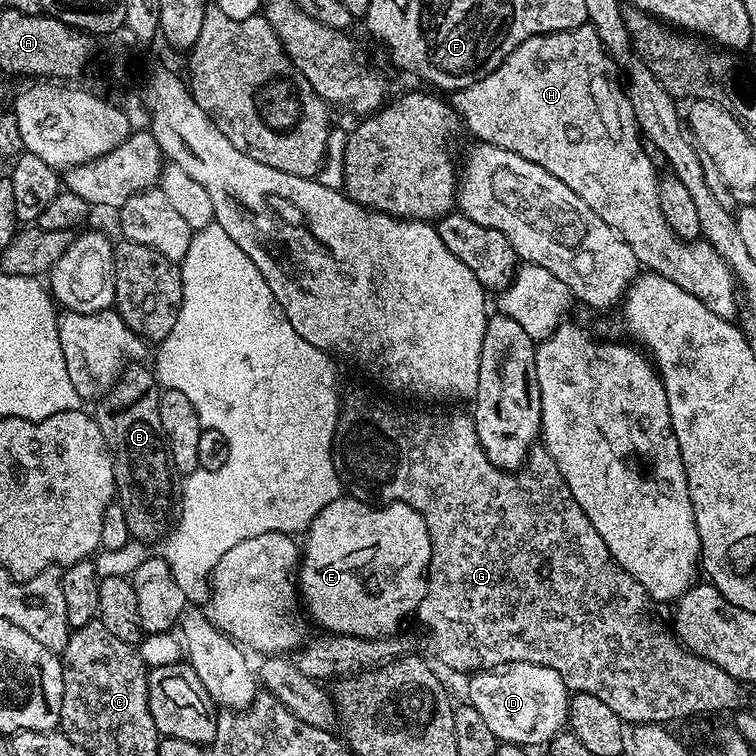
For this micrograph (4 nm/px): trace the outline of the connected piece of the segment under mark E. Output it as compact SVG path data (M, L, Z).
M344 494L341 495L340 499L330 502L310 522L310 526L302 536L302 559L299 561L298 567L298 596L310 617L311 623L321 624L325 633L337 636L365 636L374 640L378 636L393 635L399 629L396 627L403 622L404 616L411 617L422 602L424 595L427 594L428 563L432 557L432 543L430 542L430 534L426 530L426 522L418 510L414 510L405 504L385 503L383 506L376 506L380 508L371 508L368 504L371 503Z

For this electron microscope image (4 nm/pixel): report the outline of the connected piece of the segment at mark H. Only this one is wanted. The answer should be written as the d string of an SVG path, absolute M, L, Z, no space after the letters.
M586 23L565 32L547 32L544 36L526 38L526 42L522 42L522 46L515 48L504 59L502 66L498 66L490 74L486 74L486 78L475 80L473 84L467 84L464 88L455 89L451 95L453 96L450 96L450 103L456 111L456 115L460 117L463 127L469 128L476 135L475 139L479 143L510 150L510 154L522 154L522 158L526 158L526 162L534 162L538 166L542 166L542 170L554 174L554 178L558 178L558 182L566 182L566 186L570 186L570 190L574 190L574 194L578 194L578 198L582 198L582 202L586 202L586 206L590 206L590 210L594 210L594 214L598 214L598 218L602 218L602 222L606 222L606 226L613 228L628 243L630 250L634 250L637 265L643 266L649 272L662 274L662 278L670 278L670 282L682 286L682 290L686 290L686 294L694 294L694 298L698 298L698 302L702 302L702 306L706 306L706 310L714 310L714 314L718 314L724 320L732 320L737 315L738 289L730 266L726 266L726 262L722 262L722 258L714 250L714 246L710 246L703 238L694 241L679 240L674 234L674 230L670 230L670 226L666 226L666 218L662 218L662 206L658 206L658 170L650 164L650 158L642 150L640 127L637 126L634 118L634 106L630 106L630 98L624 91L621 70L602 46L602 38L598 38L596 29L591 24Z

